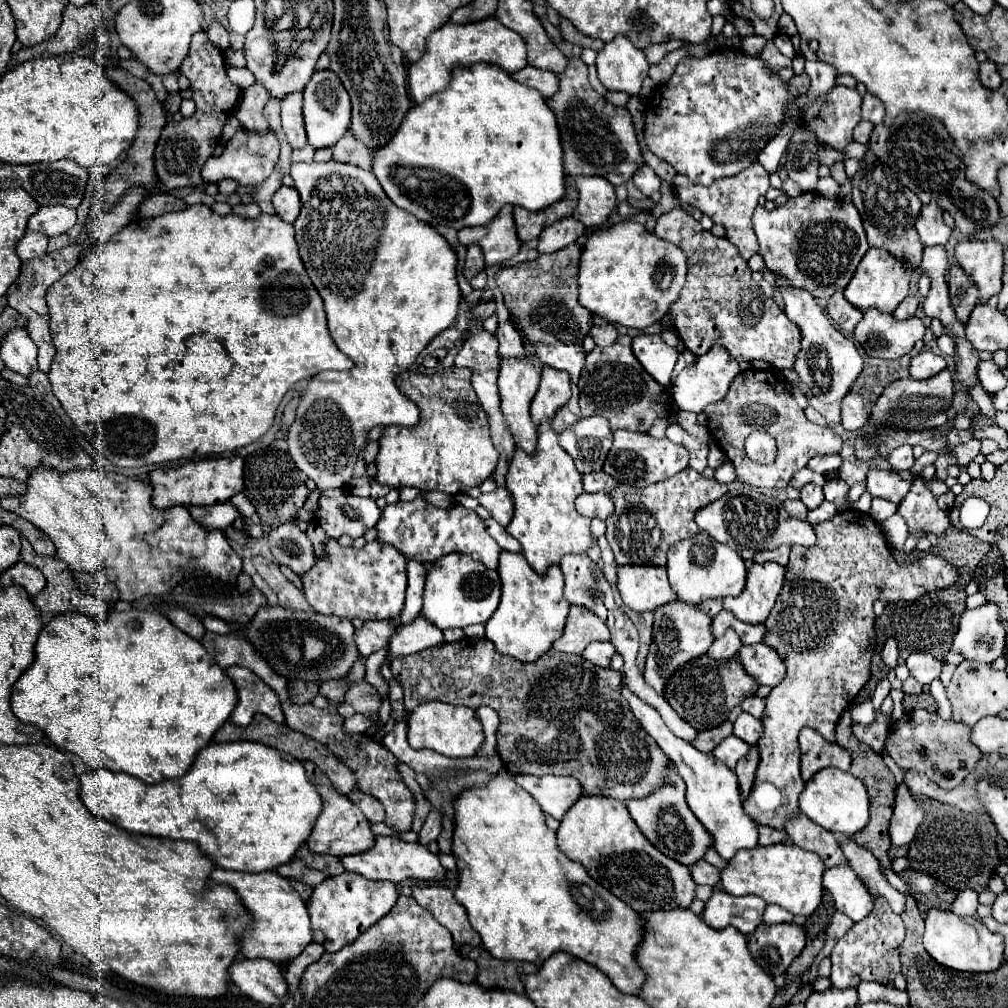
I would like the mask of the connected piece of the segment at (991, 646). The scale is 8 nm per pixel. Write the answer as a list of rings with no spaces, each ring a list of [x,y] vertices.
[[[985,603],[979,609],[965,611],[959,631],[953,639],[953,651],[969,661],[991,663],[1003,655],[1005,627],[997,615],[997,605]]]

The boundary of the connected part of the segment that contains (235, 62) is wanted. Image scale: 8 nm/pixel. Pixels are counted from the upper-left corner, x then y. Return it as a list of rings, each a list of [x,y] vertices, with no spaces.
[[[243,49],[238,51],[228,50],[225,52],[226,66],[233,66],[237,68],[244,68],[246,66],[246,60],[243,58]]]

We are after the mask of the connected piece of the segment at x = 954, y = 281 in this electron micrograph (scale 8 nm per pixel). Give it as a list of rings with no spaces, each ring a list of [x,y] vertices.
[[[953,265],[949,269],[947,283],[949,283],[949,293],[951,293],[951,305],[957,313],[957,321],[965,325],[979,299],[977,287],[973,285],[973,281],[967,277],[967,273],[959,265]]]

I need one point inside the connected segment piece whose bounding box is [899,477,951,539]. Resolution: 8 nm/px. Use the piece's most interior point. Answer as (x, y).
(920, 510)

